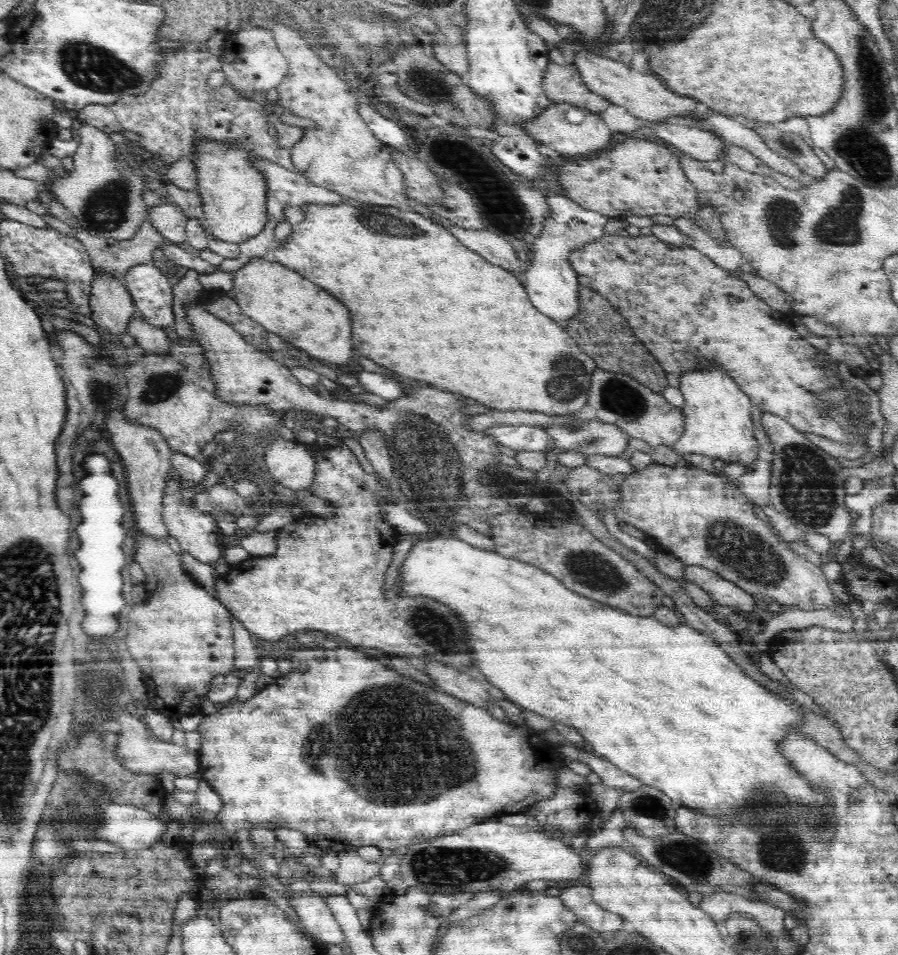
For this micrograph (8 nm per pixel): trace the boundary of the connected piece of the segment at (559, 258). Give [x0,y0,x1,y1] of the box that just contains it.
[523,193,608,330]

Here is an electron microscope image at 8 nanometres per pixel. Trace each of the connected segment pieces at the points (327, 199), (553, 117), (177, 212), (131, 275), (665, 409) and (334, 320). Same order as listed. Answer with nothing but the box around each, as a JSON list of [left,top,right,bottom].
[[253,159,350,222],[520,103,614,156],[147,200,187,245],[123,262,174,330],[587,368,684,447],[232,258,352,367]]

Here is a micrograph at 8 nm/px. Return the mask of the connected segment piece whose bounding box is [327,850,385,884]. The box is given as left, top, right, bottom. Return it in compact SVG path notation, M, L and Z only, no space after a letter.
M356 850L342 851L338 854L339 868L334 873L327 873L329 878L340 884L358 884L367 882L370 878L380 875L384 866L384 859L380 857L376 862L366 862Z

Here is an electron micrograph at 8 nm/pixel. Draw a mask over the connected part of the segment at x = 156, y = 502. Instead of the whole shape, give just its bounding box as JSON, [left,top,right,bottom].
[106,408,172,541]

